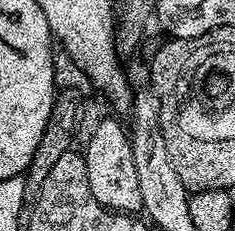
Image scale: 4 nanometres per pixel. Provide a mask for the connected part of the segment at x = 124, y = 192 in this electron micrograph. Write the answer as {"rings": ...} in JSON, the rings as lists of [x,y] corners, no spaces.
{"rings":[[[99,121],[91,129],[87,137],[87,149],[83,153],[85,159],[85,171],[89,175],[89,191],[93,191],[93,199],[101,203],[113,213],[126,213],[135,215],[142,210],[141,187],[137,175],[137,163],[133,163],[133,149],[128,130],[119,121]]]}

